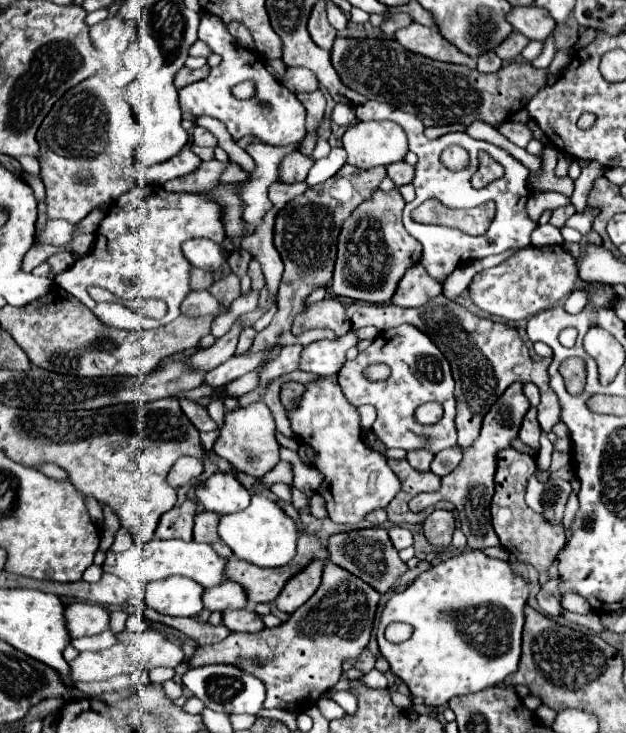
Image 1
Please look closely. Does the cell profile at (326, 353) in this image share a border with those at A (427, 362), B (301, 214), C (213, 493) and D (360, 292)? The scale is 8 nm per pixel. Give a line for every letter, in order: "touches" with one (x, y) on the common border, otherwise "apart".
A: touches (340, 367)
B: touches (321, 339)
C: apart
D: apart

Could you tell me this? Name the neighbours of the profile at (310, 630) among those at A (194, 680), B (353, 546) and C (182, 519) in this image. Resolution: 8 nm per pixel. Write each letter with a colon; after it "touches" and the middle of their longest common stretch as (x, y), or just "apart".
A: touches (239, 669)
B: touches (354, 575)
C: apart

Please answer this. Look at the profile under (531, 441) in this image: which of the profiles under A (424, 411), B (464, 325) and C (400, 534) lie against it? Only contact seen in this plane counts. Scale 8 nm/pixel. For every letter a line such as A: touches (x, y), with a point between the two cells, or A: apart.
A: apart
B: touches (537, 419)
C: apart

